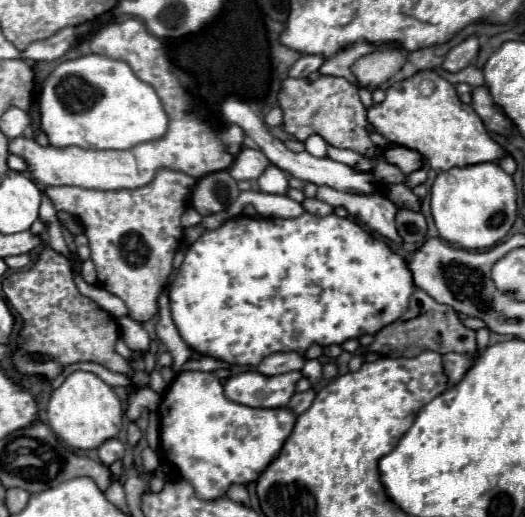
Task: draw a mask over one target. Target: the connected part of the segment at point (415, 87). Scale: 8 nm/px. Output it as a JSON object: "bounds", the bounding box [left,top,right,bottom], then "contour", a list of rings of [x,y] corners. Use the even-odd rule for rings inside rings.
{"bounds":[367,70,507,172],"contour":[[[423,70],[403,82],[395,82],[387,88],[385,94],[385,100],[371,106],[367,112],[371,126],[387,140],[399,142],[401,146],[407,146],[411,150],[419,150],[419,154],[423,154],[423,160],[433,170],[439,172],[455,166],[497,162],[507,156],[507,152],[489,136],[475,110],[459,100],[455,86],[433,70]],[[423,80],[431,80],[435,84],[431,96],[421,94],[419,86]]]}

